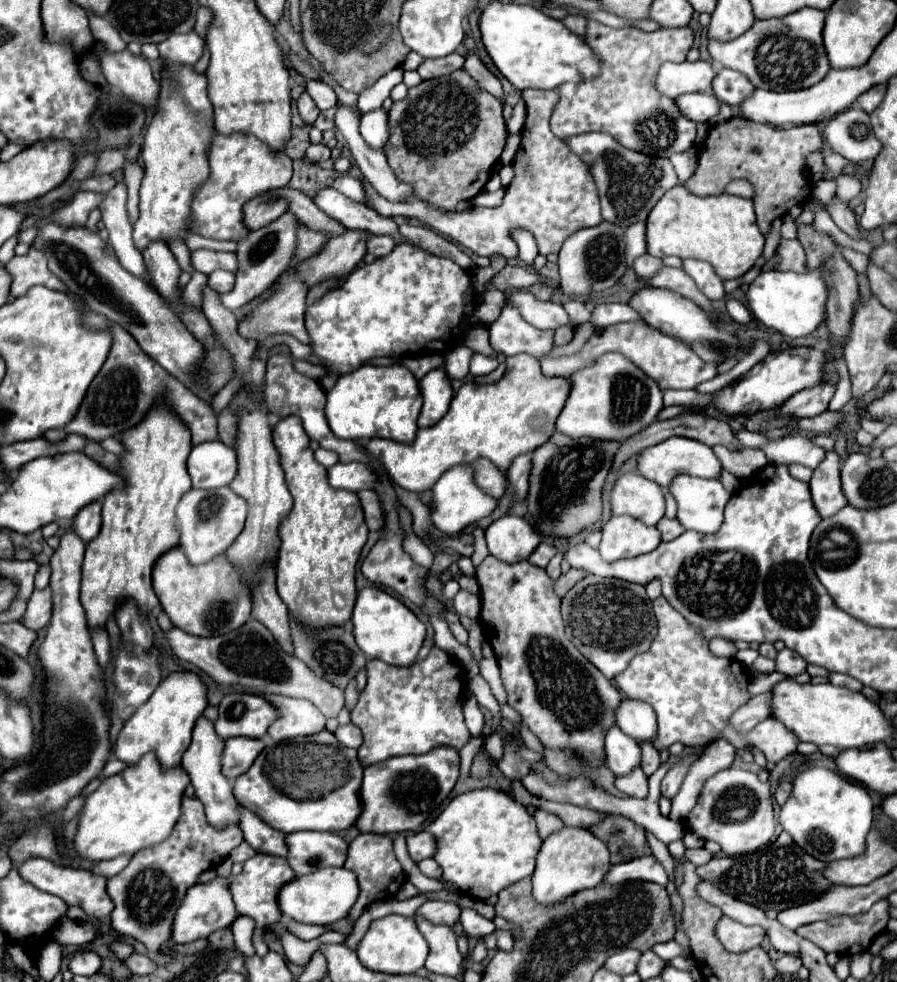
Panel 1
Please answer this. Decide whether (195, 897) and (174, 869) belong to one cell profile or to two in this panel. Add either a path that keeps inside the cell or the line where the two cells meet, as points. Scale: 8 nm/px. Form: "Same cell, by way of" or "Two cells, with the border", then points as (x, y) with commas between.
Two cells, with the border (170, 944), (174, 914), (180, 907), (188, 888), (197, 884)

